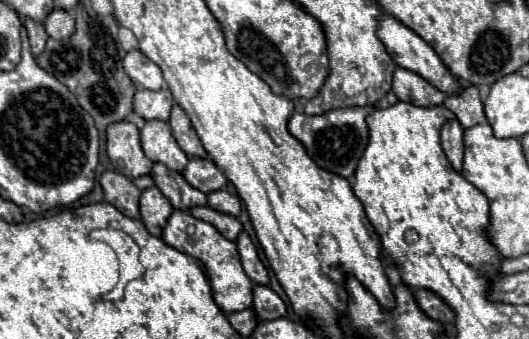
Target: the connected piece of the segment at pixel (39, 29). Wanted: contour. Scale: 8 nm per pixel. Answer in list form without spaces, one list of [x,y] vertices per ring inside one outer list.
[[[24,18],[24,26],[28,30],[28,38],[30,38],[30,46],[32,46],[32,54],[34,56],[40,56],[44,46],[46,46],[46,40],[48,40],[48,34],[44,30],[42,24],[30,20],[30,18]]]

